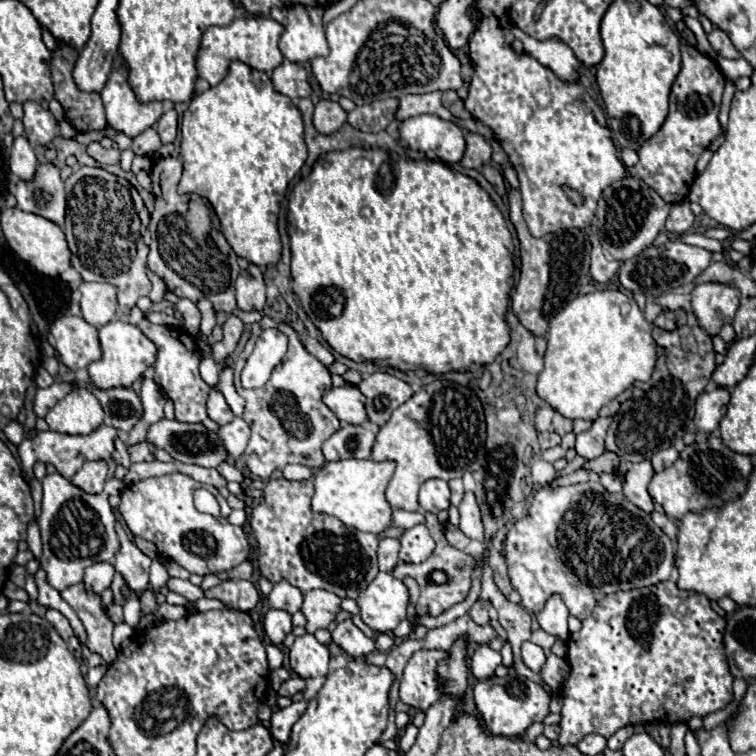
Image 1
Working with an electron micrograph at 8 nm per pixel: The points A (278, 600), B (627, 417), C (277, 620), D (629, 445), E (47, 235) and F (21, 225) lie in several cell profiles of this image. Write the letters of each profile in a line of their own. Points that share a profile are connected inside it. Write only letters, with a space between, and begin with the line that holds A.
A
B D
C
E F

